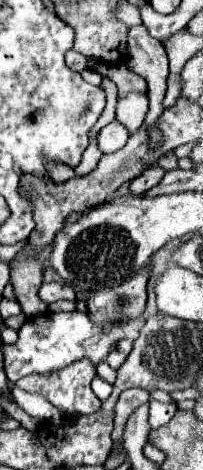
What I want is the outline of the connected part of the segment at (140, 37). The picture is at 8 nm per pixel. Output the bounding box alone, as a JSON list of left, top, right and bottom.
[126,27,168,109]

